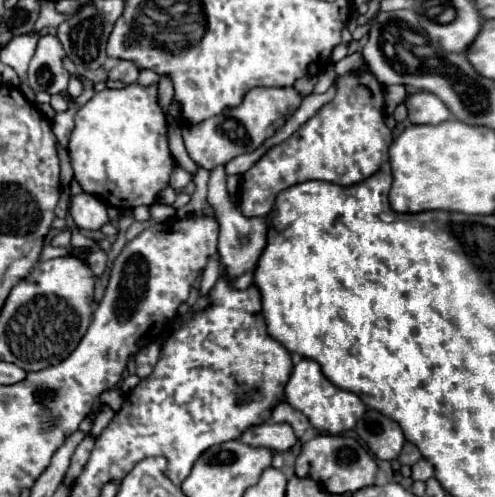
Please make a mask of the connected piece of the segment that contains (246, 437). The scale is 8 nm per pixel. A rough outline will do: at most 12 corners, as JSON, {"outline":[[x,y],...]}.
{"outline":[[264,422],[244,430],[240,440],[276,452],[298,438],[290,424]]}

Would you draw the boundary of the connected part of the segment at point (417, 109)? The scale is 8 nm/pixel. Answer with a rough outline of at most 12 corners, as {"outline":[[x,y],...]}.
{"outline":[[430,92],[408,94],[412,124],[440,124],[450,118]]}

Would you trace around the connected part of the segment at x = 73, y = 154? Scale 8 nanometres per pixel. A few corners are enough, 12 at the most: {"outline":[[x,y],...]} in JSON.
{"outline":[[158,84],[96,92],[74,116],[74,180],[152,206],[174,158]]}

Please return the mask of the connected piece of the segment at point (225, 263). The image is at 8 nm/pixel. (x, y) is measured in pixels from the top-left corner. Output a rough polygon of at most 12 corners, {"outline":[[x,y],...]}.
{"outline":[[224,166],[210,172],[226,278],[250,272],[266,244],[264,218],[230,204]]}

